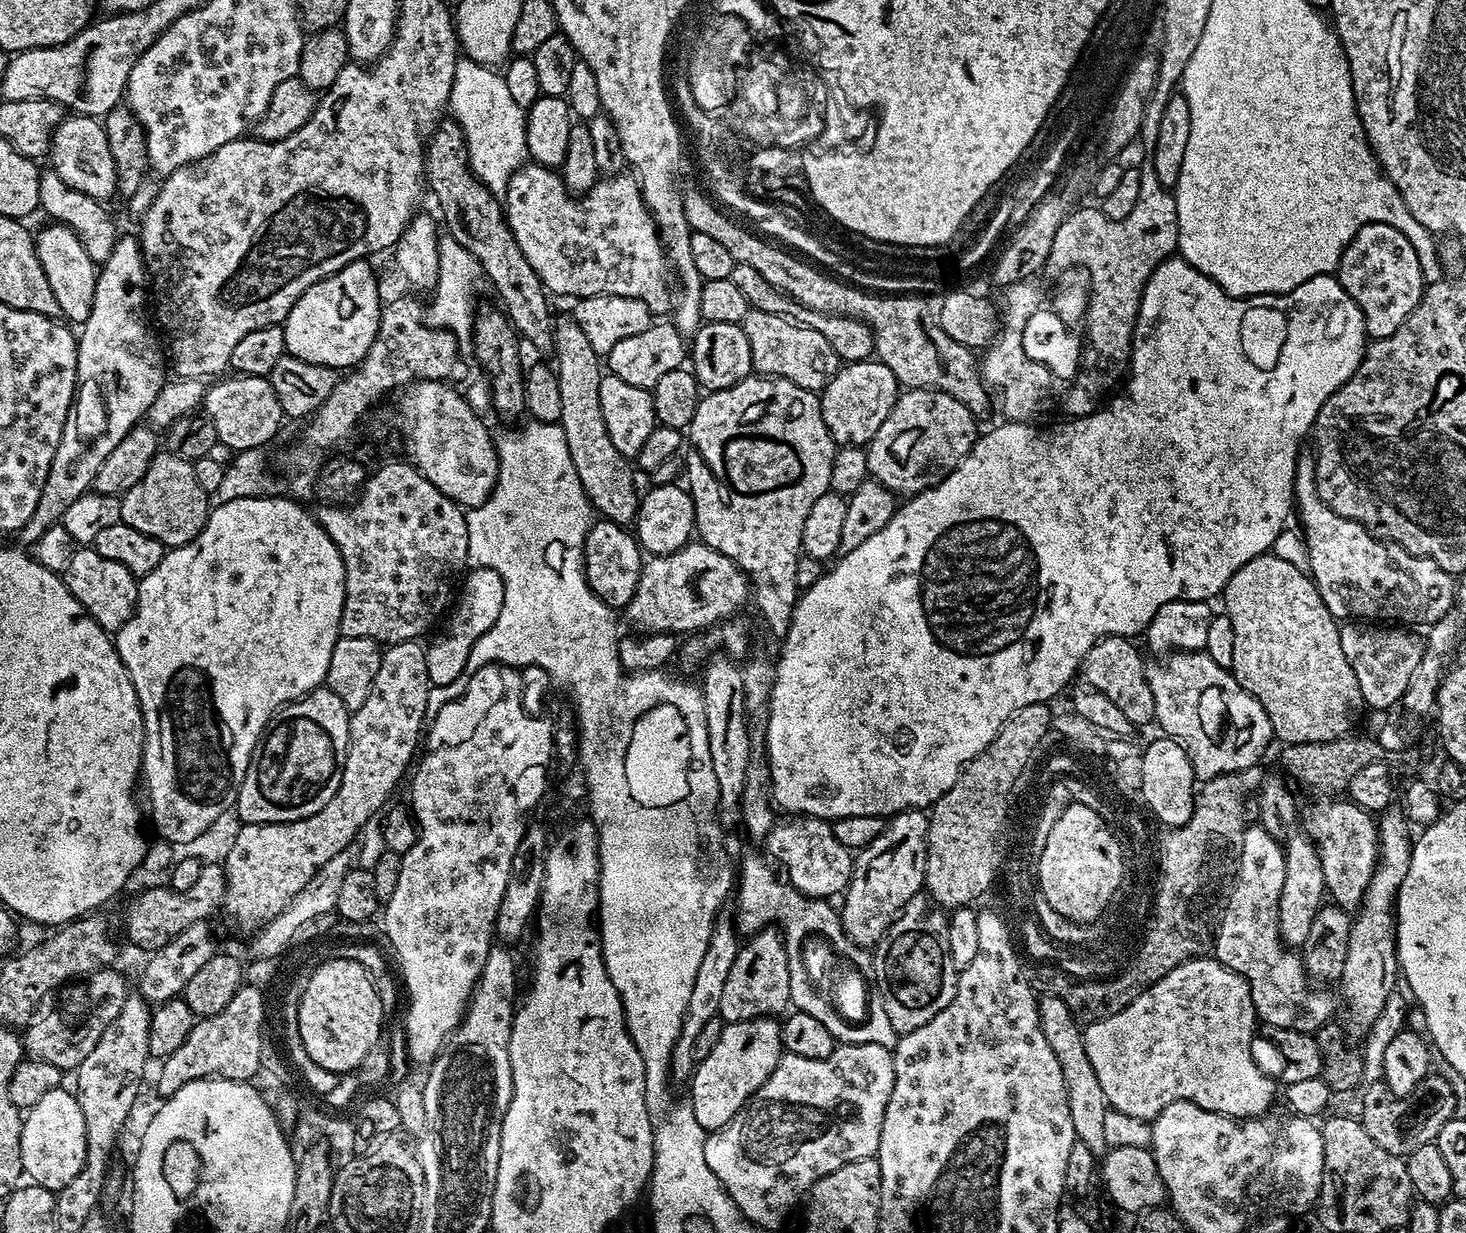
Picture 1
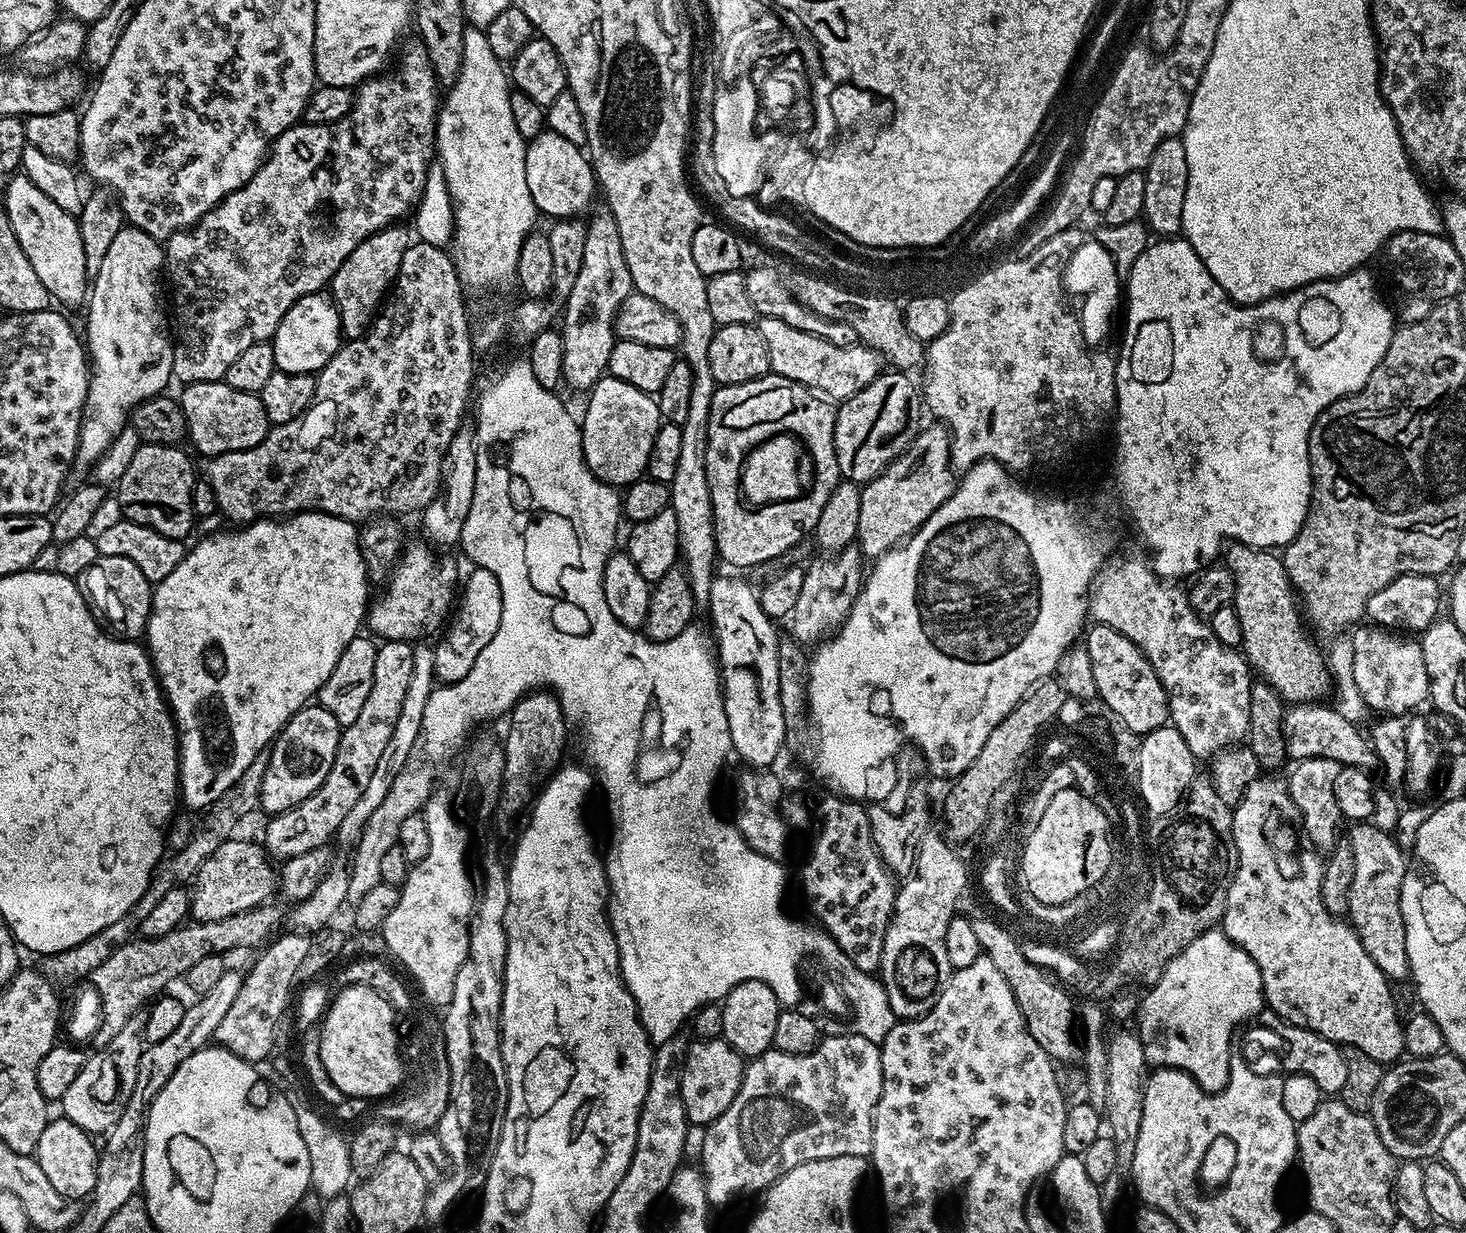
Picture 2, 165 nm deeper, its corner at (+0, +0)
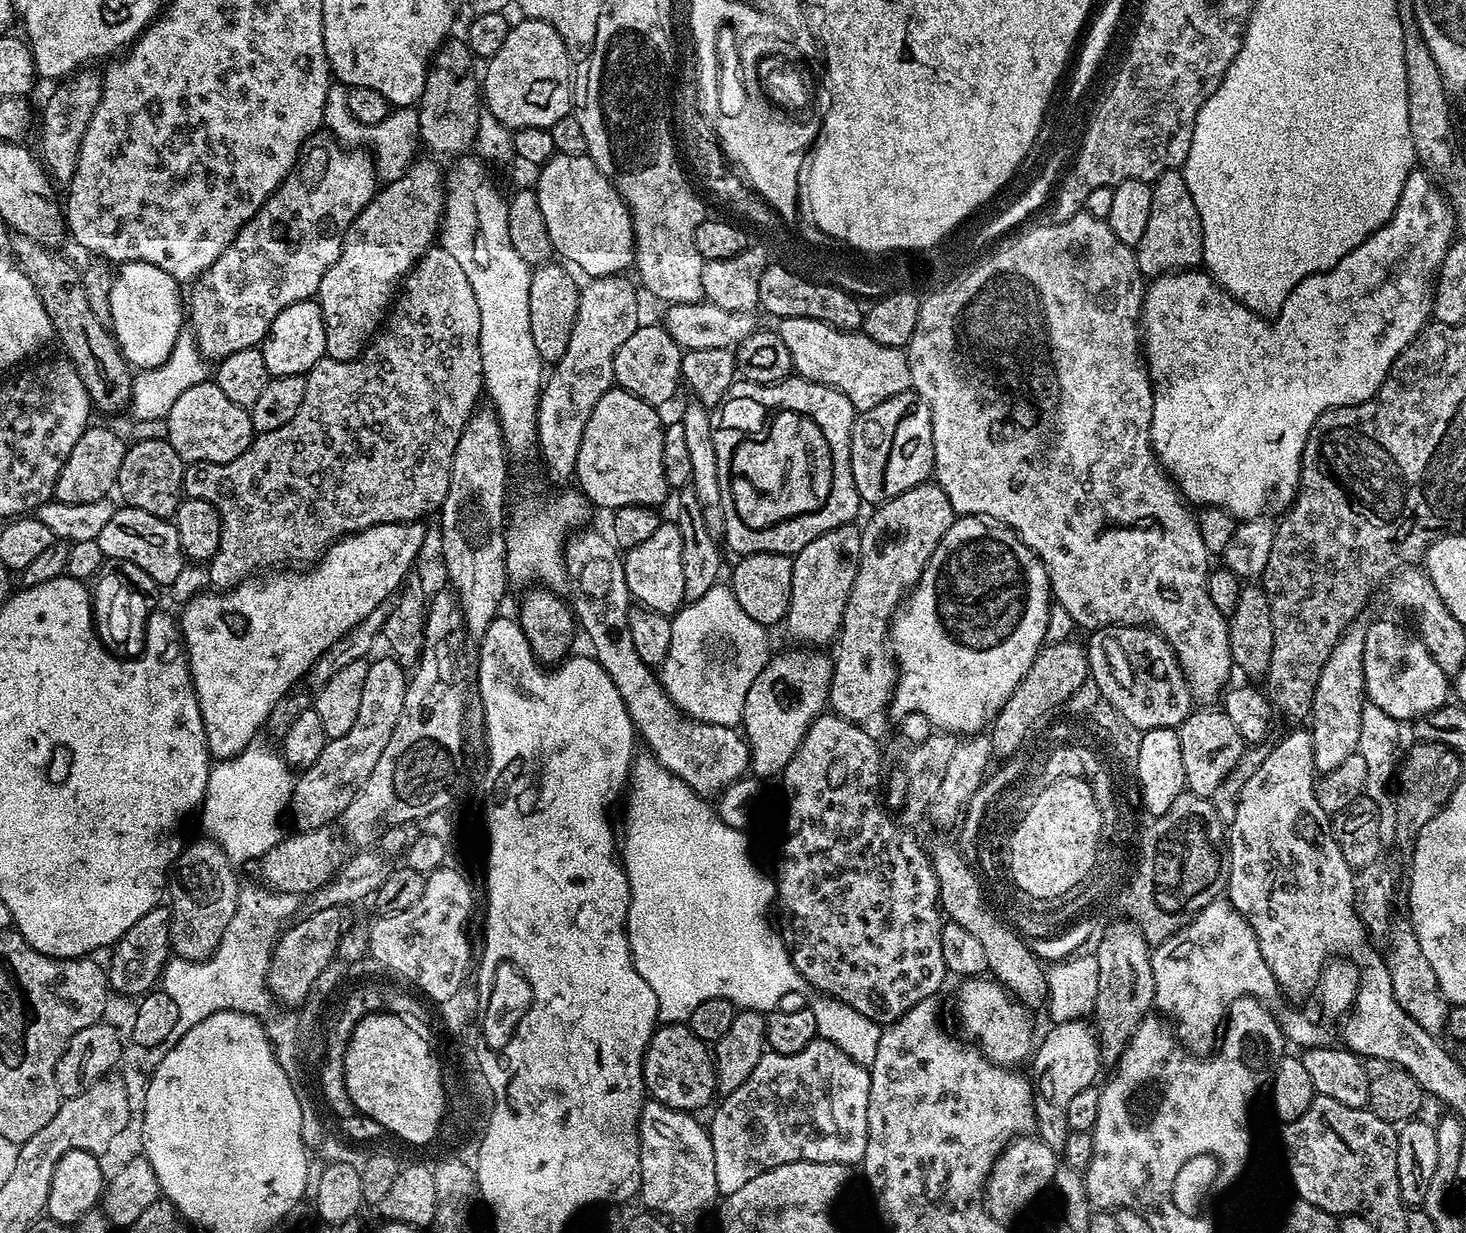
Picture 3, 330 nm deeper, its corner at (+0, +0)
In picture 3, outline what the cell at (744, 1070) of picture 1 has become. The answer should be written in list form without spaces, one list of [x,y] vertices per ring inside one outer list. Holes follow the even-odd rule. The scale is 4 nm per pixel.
[[[668,1022],[657,1027],[644,1052],[644,1086],[651,1099],[683,1112],[692,1114],[695,1108],[711,1105],[712,1095],[718,1092],[713,1049],[699,1040],[687,1023]]]

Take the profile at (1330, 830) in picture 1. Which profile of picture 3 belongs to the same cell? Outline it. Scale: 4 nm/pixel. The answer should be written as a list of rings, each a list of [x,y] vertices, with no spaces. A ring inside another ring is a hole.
[[[1407,915],[1400,916],[1391,921],[1390,927],[1386,933],[1386,939],[1392,943],[1392,957],[1386,960],[1390,982],[1394,990],[1394,998],[1402,1010],[1426,1034],[1434,1037],[1441,1035],[1440,1031],[1447,1029],[1450,1024],[1450,1005],[1444,999],[1438,986],[1438,978],[1434,978],[1434,970],[1430,970],[1430,962],[1426,962],[1426,954],[1422,954],[1422,946],[1418,946],[1416,931],[1412,929],[1411,919]]]

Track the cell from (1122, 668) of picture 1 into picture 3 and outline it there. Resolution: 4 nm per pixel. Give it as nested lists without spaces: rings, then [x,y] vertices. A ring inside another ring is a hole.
[[[1111,624],[1109,628],[1098,628],[1086,640],[1088,653],[1088,670],[1090,678],[1098,684],[1098,690],[1104,700],[1114,706],[1122,718],[1132,727],[1140,729],[1141,733],[1149,732],[1155,728],[1179,729],[1180,725],[1194,711],[1192,692],[1180,668],[1174,650],[1155,628],[1139,624]]]

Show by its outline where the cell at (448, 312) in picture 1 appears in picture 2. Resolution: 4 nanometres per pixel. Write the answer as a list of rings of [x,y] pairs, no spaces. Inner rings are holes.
[[[465,25],[463,32],[463,60],[460,67],[459,76],[455,84],[447,91],[445,102],[441,105],[437,113],[436,122],[436,156],[439,167],[442,168],[444,177],[447,182],[447,192],[450,194],[452,202],[453,213],[453,237],[450,241],[450,255],[455,262],[457,274],[459,274],[460,283],[467,289],[468,287],[476,290],[486,290],[488,288],[502,288],[506,284],[512,284],[516,281],[517,264],[519,251],[522,248],[522,242],[528,237],[537,224],[538,213],[534,206],[534,200],[530,195],[530,190],[527,189],[526,181],[526,164],[525,164],[525,150],[527,148],[527,141],[522,138],[518,131],[518,126],[515,125],[514,114],[511,113],[510,96],[512,93],[510,87],[510,78],[503,64],[503,61],[495,57],[491,53],[490,42],[486,40],[485,31],[476,28],[472,25]]]

